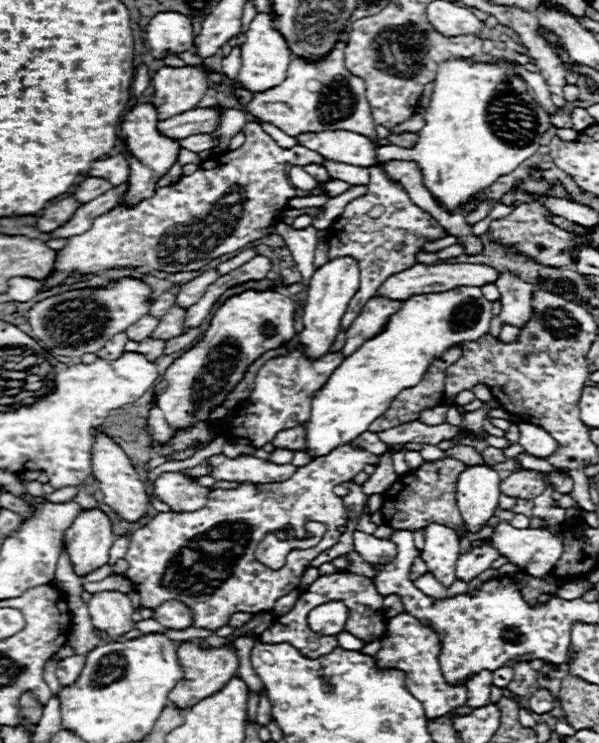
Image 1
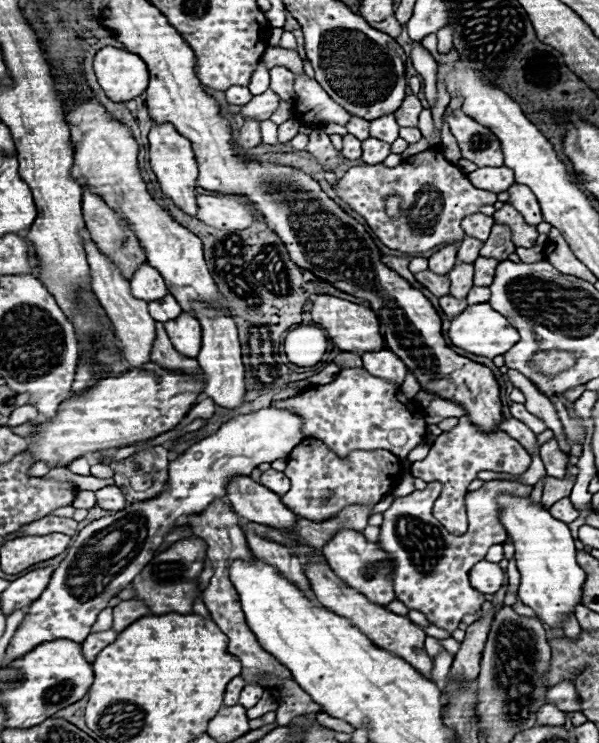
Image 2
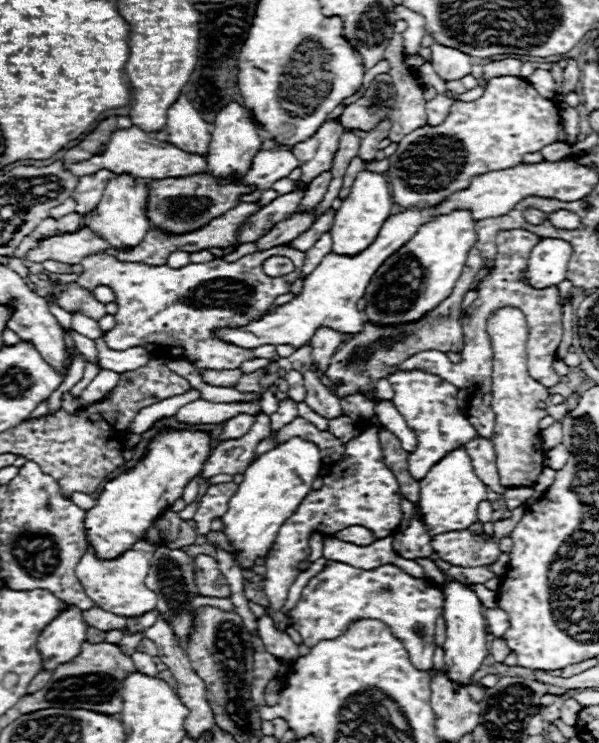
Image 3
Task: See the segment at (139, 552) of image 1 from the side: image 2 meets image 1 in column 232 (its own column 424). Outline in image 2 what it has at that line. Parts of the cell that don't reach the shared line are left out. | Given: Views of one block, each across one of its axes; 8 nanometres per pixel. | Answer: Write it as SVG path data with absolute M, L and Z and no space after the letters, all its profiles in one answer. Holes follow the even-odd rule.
M430 482L424 490L414 490L408 496L394 498L392 506L384 512L384 524L380 528L380 546L388 552L392 562L392 578L396 598L404 602L410 610L424 612L428 620L454 632L466 614L478 614L480 606L486 602L484 594L472 590L468 582L468 570L484 560L492 544L506 542L506 530L498 520L498 506L494 498L500 492L514 496L530 496L532 486L516 482L484 482L482 488L466 494L466 508L470 512L470 528L462 536L454 536L432 516L432 506L442 490L440 482Z

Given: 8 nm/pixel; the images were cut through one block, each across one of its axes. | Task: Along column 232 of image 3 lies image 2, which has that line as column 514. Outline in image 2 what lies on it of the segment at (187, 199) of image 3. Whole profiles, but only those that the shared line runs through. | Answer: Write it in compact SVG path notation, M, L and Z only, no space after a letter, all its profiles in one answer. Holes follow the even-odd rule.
M514 184L514 186L510 186L508 194L510 194L508 204L512 204L512 206L524 216L524 220L526 220L528 224L536 226L536 224L540 224L540 222L544 220L544 218L542 218L542 212L540 212L540 206L538 206L538 202L536 202L536 198L534 198L534 194L530 192L528 186L524 186L524 184Z

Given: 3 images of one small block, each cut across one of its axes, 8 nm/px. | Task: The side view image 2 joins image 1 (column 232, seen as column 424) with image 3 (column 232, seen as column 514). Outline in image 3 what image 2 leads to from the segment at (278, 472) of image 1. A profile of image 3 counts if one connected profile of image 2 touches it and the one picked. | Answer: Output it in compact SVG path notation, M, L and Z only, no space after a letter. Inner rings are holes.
M261 413L256 416L246 436L238 440L226 440L212 450L210 458L204 462L202 476L210 478L214 474L242 474L254 460L256 446L267 437L268 416Z

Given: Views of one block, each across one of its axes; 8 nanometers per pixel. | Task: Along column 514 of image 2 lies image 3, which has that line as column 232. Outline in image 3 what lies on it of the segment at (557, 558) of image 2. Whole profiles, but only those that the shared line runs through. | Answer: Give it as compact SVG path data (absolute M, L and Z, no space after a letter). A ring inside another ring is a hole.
M290 438L248 466L244 480L240 482L236 494L230 498L228 510L222 516L222 532L230 540L230 546L236 548L234 562L240 568L252 568L256 558L268 554L280 526L294 514L306 494L310 494L320 464L320 448L314 442Z

